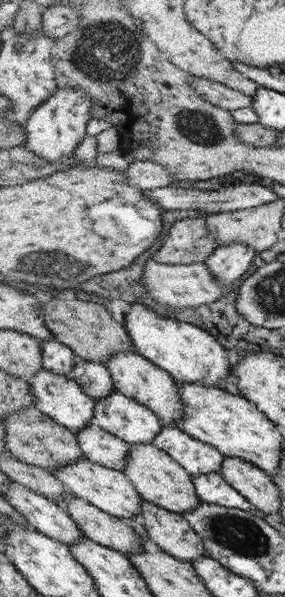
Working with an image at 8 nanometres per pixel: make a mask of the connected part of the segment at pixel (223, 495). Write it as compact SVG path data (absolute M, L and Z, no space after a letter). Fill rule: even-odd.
M220 471L194 476L194 483L203 501L230 508L250 509L248 498L240 491L234 490L234 487L221 476Z

